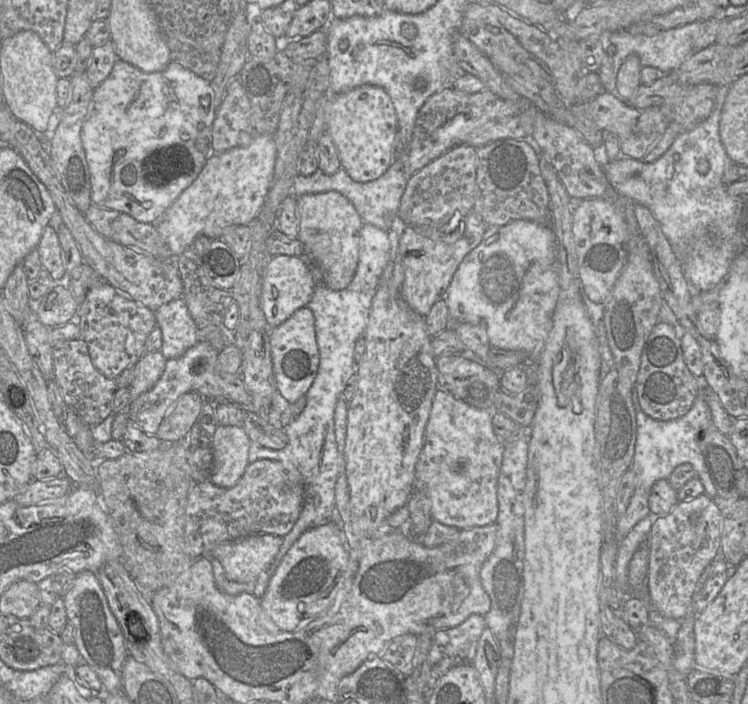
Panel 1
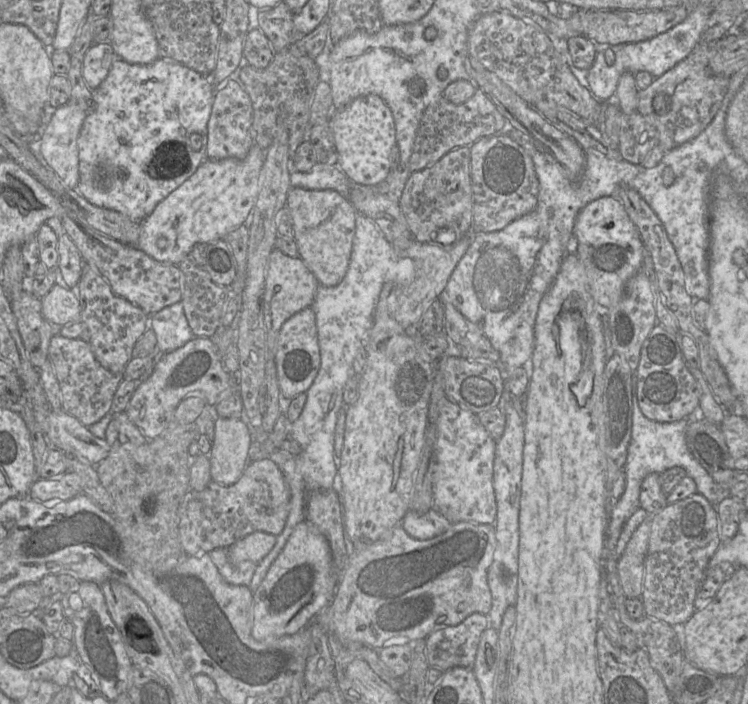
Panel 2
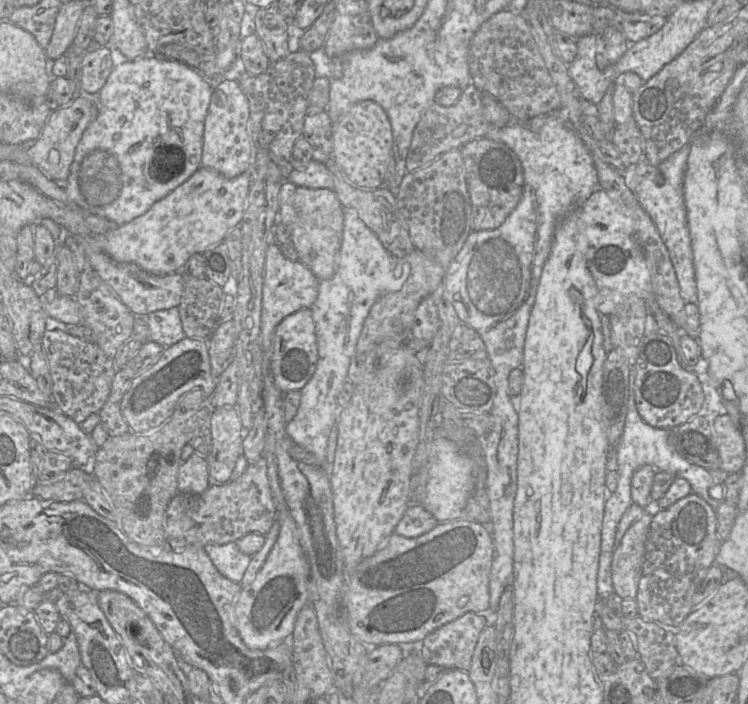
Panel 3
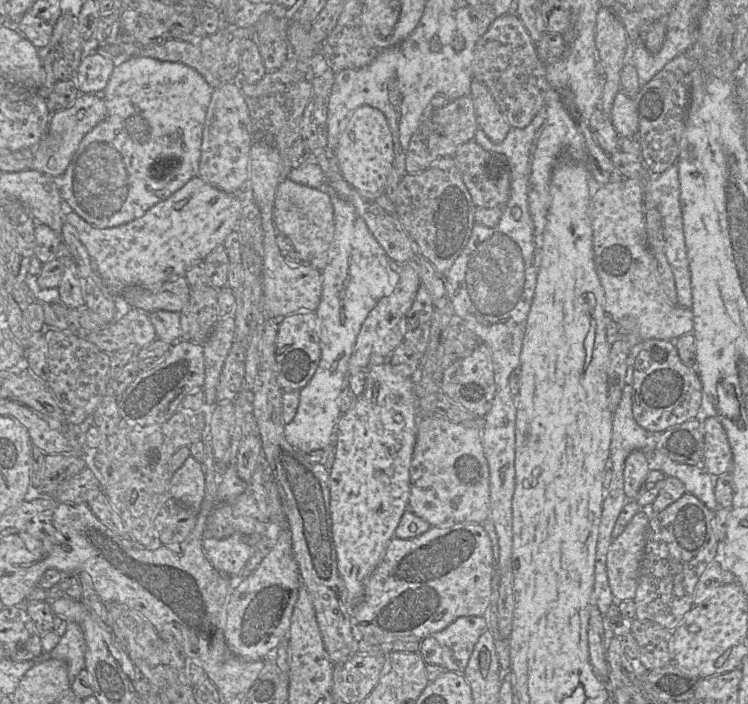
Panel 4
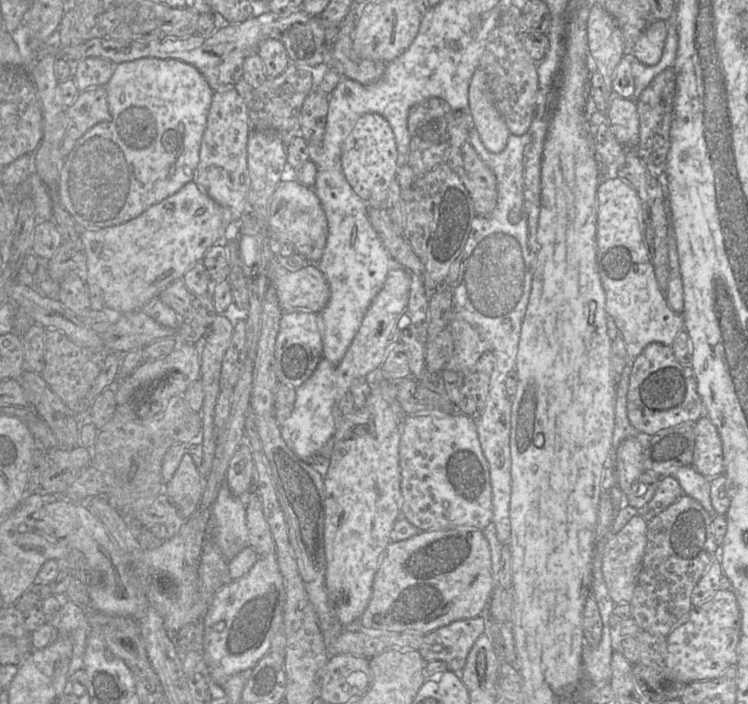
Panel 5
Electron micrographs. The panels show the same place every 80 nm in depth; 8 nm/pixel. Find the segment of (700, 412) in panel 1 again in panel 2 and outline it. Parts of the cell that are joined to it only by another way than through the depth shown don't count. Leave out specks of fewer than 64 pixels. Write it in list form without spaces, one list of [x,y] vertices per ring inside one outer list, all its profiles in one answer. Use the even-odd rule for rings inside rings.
[[[636,375],[631,377],[632,387],[632,431],[631,439],[627,449],[626,463],[623,468],[626,477],[626,487],[623,494],[614,501],[609,515],[607,515],[607,526],[605,540],[602,549],[602,574],[607,576],[607,561],[616,560],[615,549],[624,524],[630,516],[640,507],[639,495],[644,478],[650,473],[662,473],[675,466],[683,467],[686,476],[691,477],[697,486],[697,492],[702,494],[713,506],[717,505],[730,495],[730,491],[714,482],[711,475],[695,459],[689,451],[685,432],[688,426],[688,418],[673,422],[657,422],[648,419],[641,411],[637,398]]]

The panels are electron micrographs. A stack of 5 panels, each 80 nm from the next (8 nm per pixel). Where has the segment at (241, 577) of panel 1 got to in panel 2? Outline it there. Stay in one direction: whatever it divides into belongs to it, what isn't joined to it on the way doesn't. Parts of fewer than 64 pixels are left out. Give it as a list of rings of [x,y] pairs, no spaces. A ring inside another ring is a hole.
[[[261,531],[253,532],[226,548],[228,559],[234,566],[244,561],[258,564],[272,550],[275,543],[275,535]]]

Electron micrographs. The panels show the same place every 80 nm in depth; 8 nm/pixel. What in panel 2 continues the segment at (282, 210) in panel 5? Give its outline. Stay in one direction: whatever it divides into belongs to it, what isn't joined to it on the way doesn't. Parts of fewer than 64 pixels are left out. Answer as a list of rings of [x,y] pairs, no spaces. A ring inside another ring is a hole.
[[[291,187],[286,207],[292,217],[299,256],[320,285],[337,286],[345,277],[355,235],[357,211],[349,199],[335,190],[307,190]]]

